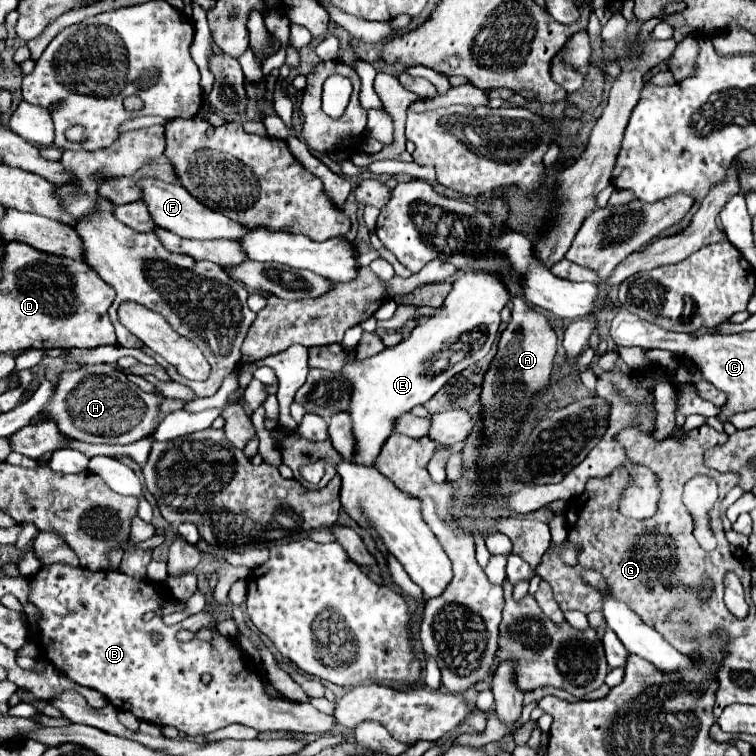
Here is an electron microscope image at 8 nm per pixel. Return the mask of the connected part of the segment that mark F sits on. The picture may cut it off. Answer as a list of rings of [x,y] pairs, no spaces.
[[[148,177],[148,179],[138,181],[138,185],[144,191],[142,199],[146,201],[156,225],[160,225],[162,229],[168,229],[168,231],[172,231],[172,233],[176,233],[180,237],[188,237],[188,239],[232,239],[232,241],[238,241],[246,233],[250,233],[248,227],[224,217],[222,213],[214,213],[206,205],[200,205],[200,201],[196,201],[196,197],[192,197],[180,183],[164,183],[164,181]]]

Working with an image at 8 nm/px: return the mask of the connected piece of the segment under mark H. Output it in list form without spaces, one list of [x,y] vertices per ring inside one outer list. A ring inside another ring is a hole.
[[[86,365],[74,371],[64,371],[58,377],[54,395],[44,407],[44,415],[46,419],[56,421],[56,427],[68,439],[126,445],[154,433],[160,401],[160,395],[140,391],[138,385],[134,385],[122,371],[114,369],[112,365]]]

